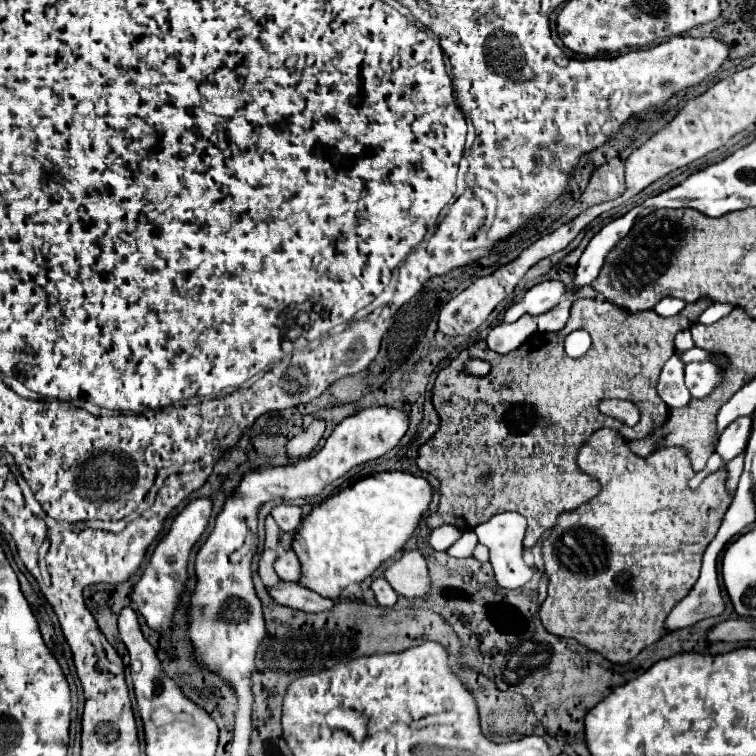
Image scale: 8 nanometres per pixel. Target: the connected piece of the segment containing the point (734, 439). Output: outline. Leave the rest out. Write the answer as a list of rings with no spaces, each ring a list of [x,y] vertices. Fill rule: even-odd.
[[[740,416],[732,424],[728,424],[728,428],[722,432],[716,452],[724,458],[724,462],[732,460],[736,454],[740,454],[746,448],[750,426],[752,426],[752,418]]]

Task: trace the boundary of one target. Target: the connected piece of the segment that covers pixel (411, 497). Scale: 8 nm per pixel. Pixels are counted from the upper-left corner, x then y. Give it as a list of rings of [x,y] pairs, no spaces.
[[[378,472],[328,498],[302,522],[292,544],[302,564],[300,584],[336,600],[342,588],[364,582],[410,542],[430,500],[432,484],[408,472]]]

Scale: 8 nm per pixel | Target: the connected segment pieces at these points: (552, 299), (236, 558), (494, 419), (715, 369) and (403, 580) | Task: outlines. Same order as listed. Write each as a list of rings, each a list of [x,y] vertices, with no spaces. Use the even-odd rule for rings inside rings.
[[[560,280],[540,282],[540,284],[536,284],[534,288],[530,288],[530,290],[524,294],[522,302],[514,304],[514,306],[506,312],[504,320],[506,320],[506,322],[516,322],[520,316],[526,314],[526,312],[532,314],[532,316],[540,316],[540,314],[548,312],[550,308],[554,308],[564,294],[566,294],[566,286],[564,286],[564,282],[560,282]]]
[[[394,406],[364,408],[364,410],[356,412],[354,416],[344,418],[334,428],[320,452],[316,452],[314,456],[308,456],[296,464],[290,464],[290,466],[262,466],[262,468],[248,472],[242,478],[236,492],[226,500],[222,512],[216,518],[214,530],[210,532],[206,544],[198,550],[198,556],[196,556],[198,584],[196,584],[196,592],[190,600],[190,604],[192,604],[190,606],[190,640],[196,648],[196,658],[200,662],[204,662],[210,670],[218,672],[224,680],[228,680],[234,686],[236,694],[238,694],[238,672],[254,672],[256,652],[266,636],[266,620],[262,616],[262,602],[258,600],[258,594],[256,594],[254,582],[252,582],[252,560],[254,560],[254,554],[258,548],[258,518],[256,518],[258,506],[262,506],[270,500],[288,502],[288,500],[312,498],[316,494],[320,494],[328,484],[332,484],[334,480],[344,476],[350,468],[370,462],[370,460],[376,460],[376,458],[384,456],[386,452],[390,452],[402,440],[402,436],[408,432],[408,428],[410,428],[410,418],[400,408],[394,408]]]
[[[702,296],[702,300],[696,300],[696,302],[692,302],[692,304],[686,304],[682,312],[678,312],[678,314],[674,314],[674,316],[670,316],[670,318],[662,318],[662,316],[658,316],[654,310],[626,312],[626,308],[618,308],[616,304],[610,304],[610,300],[578,298],[578,300],[574,300],[574,304],[572,304],[570,318],[568,318],[568,326],[566,326],[562,332],[556,332],[556,334],[536,332],[536,334],[530,336],[530,340],[526,340],[520,348],[516,348],[514,352],[504,354],[504,356],[492,352],[492,350],[486,346],[484,340],[480,340],[480,342],[472,344],[468,350],[460,352],[460,356],[458,356],[456,360],[452,360],[444,370],[440,370],[440,374],[438,374],[438,378],[436,378],[436,384],[434,384],[434,390],[432,390],[432,404],[434,404],[436,412],[440,414],[442,424],[440,424],[440,430],[438,430],[426,444],[420,446],[418,458],[416,458],[418,468],[424,470],[424,472],[430,472],[430,474],[436,476],[436,478],[440,480],[440,484],[442,484],[442,490],[440,490],[440,508],[438,508],[436,514],[432,514],[432,516],[426,520],[426,524],[428,524],[430,528],[438,528],[438,526],[442,526],[442,524],[456,524],[456,526],[460,526],[460,528],[470,530],[470,528],[476,528],[478,524],[490,520],[490,518],[492,518],[494,514],[498,514],[498,512],[516,510],[518,514],[522,514],[522,516],[528,520],[528,530],[526,530],[524,546],[526,546],[526,548],[534,546],[534,544],[542,538],[542,534],[556,524],[556,520],[558,520],[560,514],[570,512],[570,510],[582,506],[584,502],[592,500],[592,498],[602,490],[602,486],[600,486],[592,476],[586,476],[586,472],[582,472],[582,470],[578,468],[578,464],[576,464],[576,456],[578,456],[578,452],[580,452],[580,444],[584,444],[584,442],[590,438],[590,434],[594,434],[596,430],[608,426],[608,428],[618,430],[618,432],[620,432],[624,438],[628,438],[628,440],[638,440],[638,438],[650,436],[654,430],[658,430],[658,428],[668,420],[668,406],[666,406],[666,402],[656,394],[658,376],[660,376],[662,366],[666,364],[666,360],[674,354],[674,336],[676,336],[680,330],[688,330],[692,324],[696,324],[698,318],[700,318],[700,314],[702,314],[710,304],[712,304],[712,300],[706,298],[706,296]],[[580,328],[586,330],[586,332],[592,336],[592,346],[590,346],[590,350],[588,350],[582,358],[576,358],[576,360],[574,360],[574,358],[568,358],[566,352],[564,352],[564,338],[566,338],[566,334],[570,334],[572,330],[580,330]],[[474,358],[486,360],[486,362],[490,364],[490,372],[484,374],[484,376],[468,374],[468,372],[466,372],[466,364],[468,364],[470,360],[474,360]],[[602,396],[606,396],[606,398],[624,398],[624,400],[634,402],[634,404],[638,406],[638,410],[640,410],[640,422],[632,428],[632,426],[626,426],[624,422],[620,422],[620,420],[616,420],[616,418],[604,416],[604,414],[598,410],[598,404],[600,404]],[[482,474],[490,474],[490,476],[492,476],[492,480],[490,480],[490,484],[488,484],[486,490],[478,490],[478,488],[476,488],[476,480],[478,480]]]
[[[712,362],[686,364],[686,386],[694,398],[706,398],[722,382],[722,368]]]
[[[418,550],[404,552],[404,556],[384,572],[384,578],[400,596],[406,598],[422,598],[426,596],[426,590],[430,592],[426,560]]]

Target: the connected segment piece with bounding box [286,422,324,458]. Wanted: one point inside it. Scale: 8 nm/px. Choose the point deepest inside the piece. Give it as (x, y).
(301, 445)

